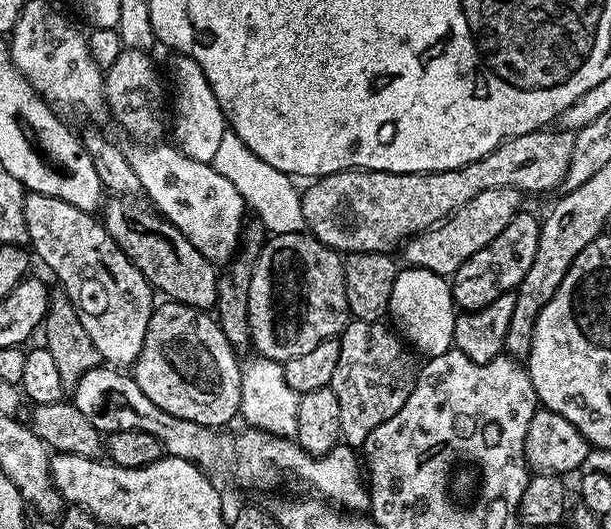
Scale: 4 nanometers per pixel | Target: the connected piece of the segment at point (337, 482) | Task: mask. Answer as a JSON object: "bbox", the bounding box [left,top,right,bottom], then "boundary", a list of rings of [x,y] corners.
{"bbox":[73,367,371,511],"boundary":[[[100,367],[93,371],[85,371],[73,390],[73,403],[93,427],[106,435],[117,431],[149,431],[149,435],[157,435],[157,439],[163,445],[166,456],[180,457],[186,461],[193,462],[208,474],[224,473],[232,477],[239,485],[252,485],[255,489],[275,489],[282,483],[283,477],[296,477],[303,485],[308,485],[308,490],[314,491],[320,498],[334,503],[347,511],[363,511],[370,506],[371,494],[368,482],[365,480],[365,469],[361,464],[361,457],[352,446],[342,443],[330,449],[325,455],[315,457],[305,452],[299,442],[290,437],[278,437],[272,433],[266,433],[264,429],[252,429],[243,427],[240,433],[227,433],[231,431],[220,431],[218,428],[193,423],[189,419],[177,419],[177,415],[169,415],[169,411],[161,411],[141,387],[137,387],[134,376],[125,374],[115,367]]]}

